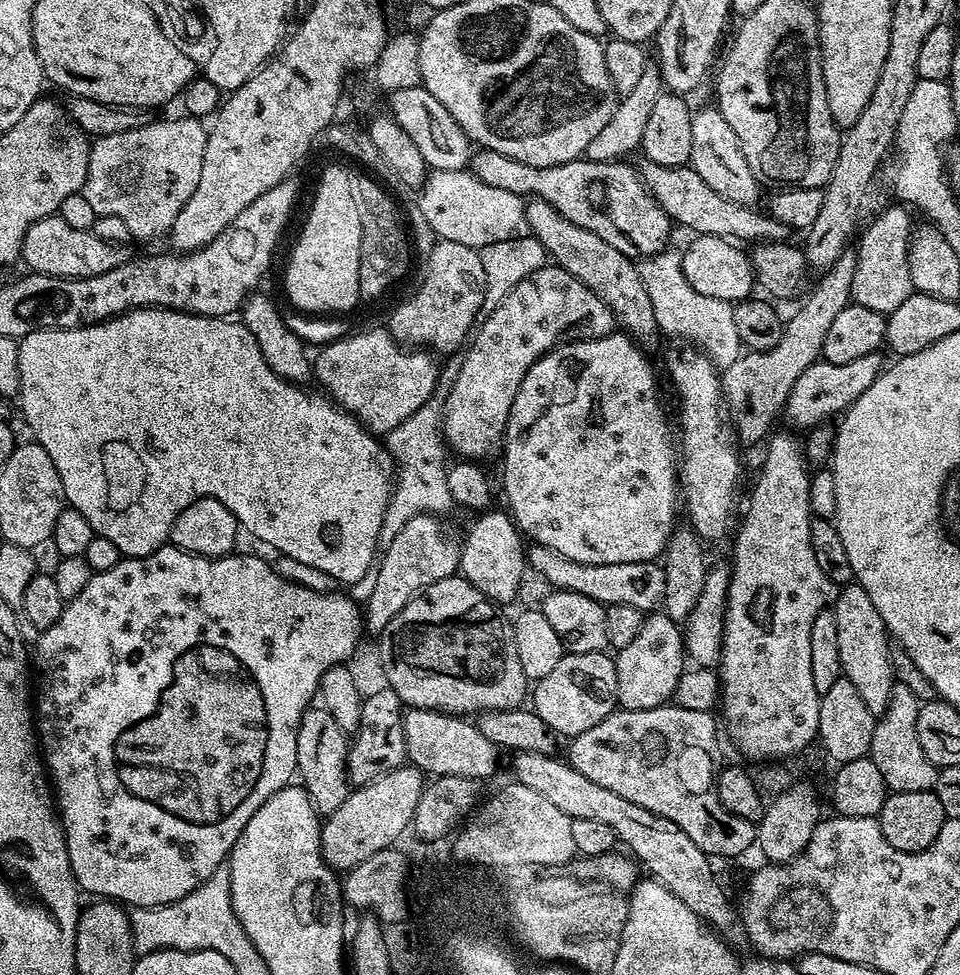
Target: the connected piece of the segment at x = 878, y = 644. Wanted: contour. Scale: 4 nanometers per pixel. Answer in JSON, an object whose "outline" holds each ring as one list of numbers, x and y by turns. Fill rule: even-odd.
{"outline":[[849,582,837,591,836,602,830,608,830,619,838,634,838,659,843,679,854,682,862,702,866,702,873,714,884,712,892,693,894,677,888,657,890,637,882,622,882,614,874,610,870,594,866,594,860,584]]}

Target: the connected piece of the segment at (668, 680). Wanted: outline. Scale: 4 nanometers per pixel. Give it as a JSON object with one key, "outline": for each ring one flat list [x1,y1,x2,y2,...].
{"outline":[[664,610,649,611,645,615,638,634,614,656,618,674,616,702,623,711,652,709,667,701,686,665,684,641,681,625]]}

